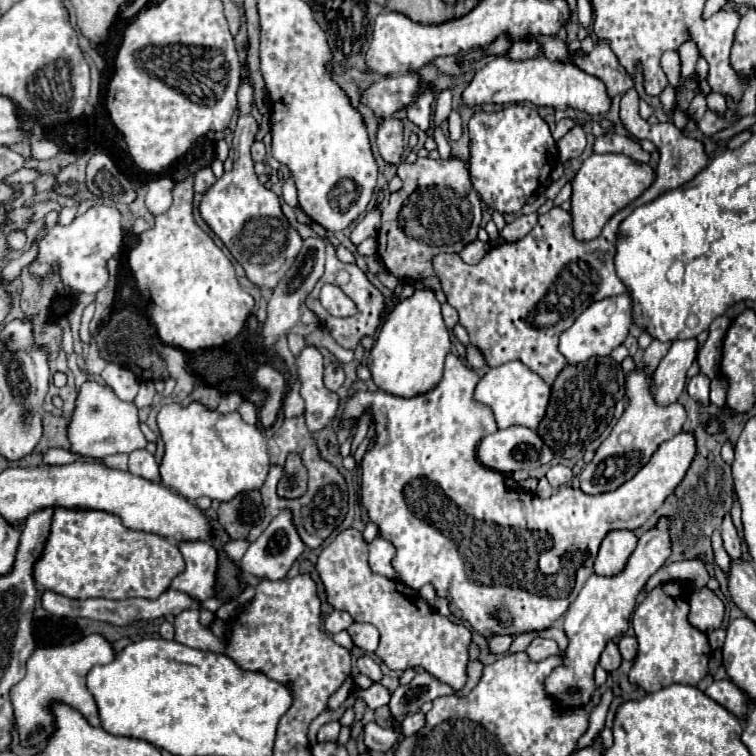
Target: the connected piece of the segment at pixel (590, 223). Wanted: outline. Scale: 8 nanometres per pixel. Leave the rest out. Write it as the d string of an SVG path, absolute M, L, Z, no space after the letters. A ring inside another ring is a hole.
M605 153L605 155L591 155L587 157L577 173L571 179L571 217L573 217L573 235L579 241L595 239L603 225L623 207L633 203L655 179L655 173L649 165L641 165L631 161L627 155Z

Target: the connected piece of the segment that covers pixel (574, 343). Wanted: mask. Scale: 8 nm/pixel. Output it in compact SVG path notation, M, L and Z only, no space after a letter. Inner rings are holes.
M623 293L617 297L607 297L607 299L601 299L593 305L589 305L577 317L577 321L567 331L561 333L557 349L561 351L561 355L565 357L565 361L569 365L577 365L591 357L609 355L615 347L619 347L625 341L629 329L631 329L631 297L629 297L629 293Z

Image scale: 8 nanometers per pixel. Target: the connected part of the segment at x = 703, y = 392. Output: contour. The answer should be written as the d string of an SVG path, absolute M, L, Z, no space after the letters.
M695 375L689 385L687 385L689 395L699 403L699 405L709 405L709 377L707 375Z

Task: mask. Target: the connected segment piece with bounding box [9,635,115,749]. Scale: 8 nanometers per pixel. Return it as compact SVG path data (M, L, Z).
M87 635L71 645L59 647L39 647L27 659L25 677L13 685L11 703L15 713L15 729L19 733L19 745L31 749L43 749L55 731L55 715L51 711L53 703L65 703L79 711L93 727L99 727L99 715L93 695L85 687L85 675L91 667L109 663L115 659L113 647L101 635Z

